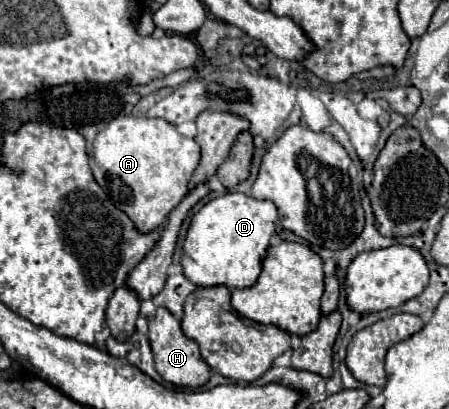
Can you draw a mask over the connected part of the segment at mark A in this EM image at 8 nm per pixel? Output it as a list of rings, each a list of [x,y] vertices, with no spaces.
[[[118,116],[114,118],[94,140],[92,148],[92,172],[98,186],[110,196],[112,204],[126,212],[142,234],[154,232],[166,224],[168,214],[188,194],[188,184],[200,162],[200,146],[194,138],[182,136],[170,122],[162,118],[140,118],[140,116]]]

